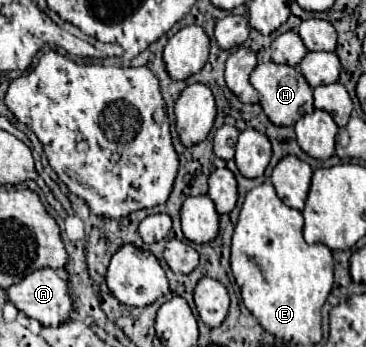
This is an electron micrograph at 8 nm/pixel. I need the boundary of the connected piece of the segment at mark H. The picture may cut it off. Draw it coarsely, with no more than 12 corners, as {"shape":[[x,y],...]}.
{"shape":[[260,60],[250,82],[274,124],[312,112],[312,86],[288,64]]}

